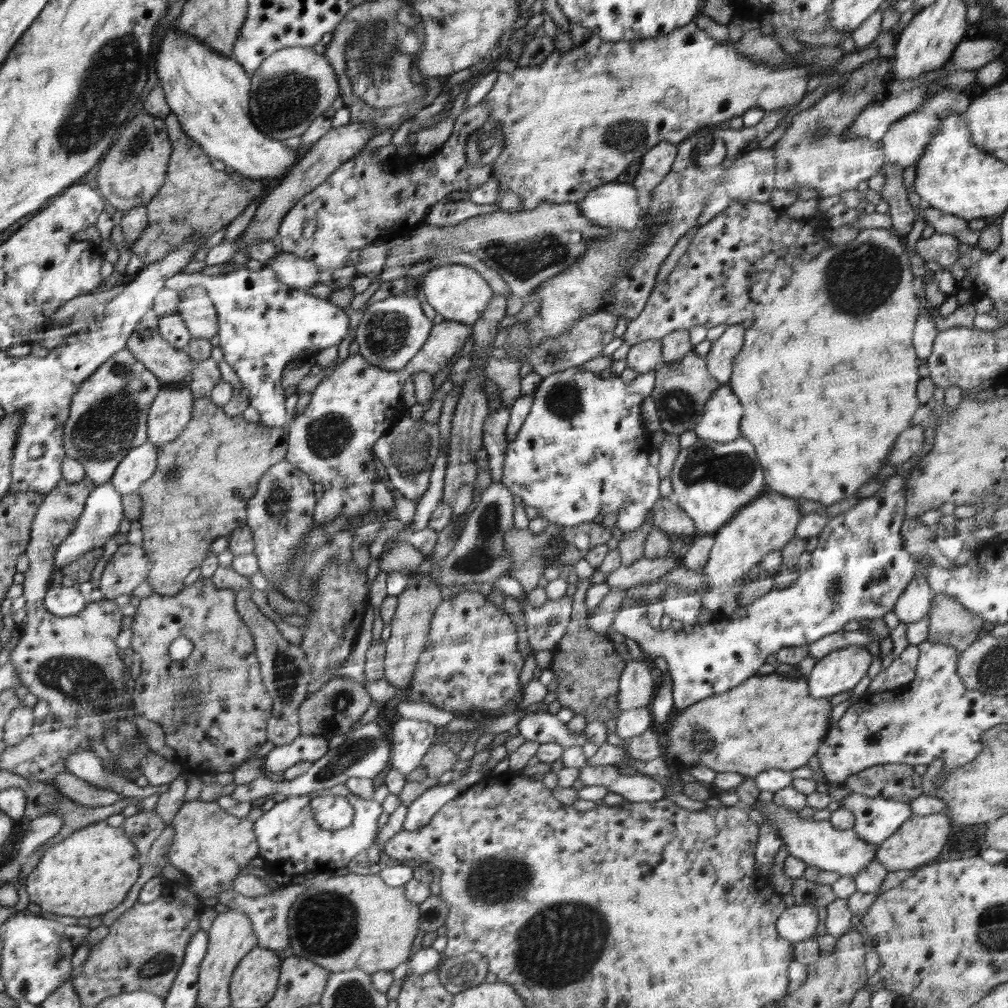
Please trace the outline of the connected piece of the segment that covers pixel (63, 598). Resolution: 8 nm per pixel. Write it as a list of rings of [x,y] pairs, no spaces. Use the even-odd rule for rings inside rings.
[[[77,586],[50,587],[44,600],[45,610],[58,617],[78,615],[88,604],[88,596]]]

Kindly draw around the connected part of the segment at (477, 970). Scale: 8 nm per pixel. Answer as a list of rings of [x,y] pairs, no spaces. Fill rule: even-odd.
[[[470,952],[443,960],[436,972],[446,990],[458,995],[485,982],[489,961],[482,954]]]

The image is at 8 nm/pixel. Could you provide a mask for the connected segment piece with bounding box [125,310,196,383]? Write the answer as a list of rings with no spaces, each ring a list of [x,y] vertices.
[[[152,310],[142,315],[125,347],[162,382],[180,382],[196,368],[196,362],[192,362],[187,351],[174,348],[158,334],[158,316]]]

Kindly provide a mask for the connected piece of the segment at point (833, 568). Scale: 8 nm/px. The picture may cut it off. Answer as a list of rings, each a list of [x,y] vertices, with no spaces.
[[[900,472],[884,481],[882,488],[870,498],[860,501],[848,510],[830,518],[820,535],[816,537],[818,547],[812,554],[812,566],[790,586],[772,589],[750,604],[743,603],[735,612],[720,621],[707,624],[683,625],[681,629],[654,629],[645,618],[648,603],[636,604],[632,599],[622,602],[618,614],[614,616],[612,629],[622,633],[630,640],[635,640],[644,654],[653,659],[661,656],[668,663],[672,679],[673,705],[676,710],[684,710],[714,694],[726,693],[746,680],[758,674],[766,663],[769,654],[789,646],[813,644],[822,637],[838,633],[850,620],[883,618],[891,612],[909,582],[919,574],[919,560],[909,555],[903,548],[900,528],[905,520],[904,508],[905,480]]]

